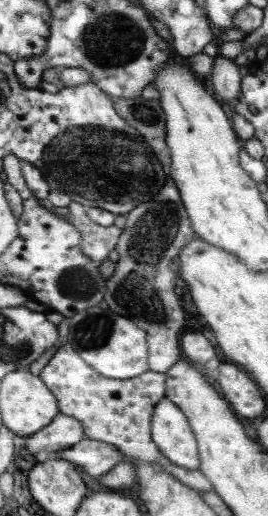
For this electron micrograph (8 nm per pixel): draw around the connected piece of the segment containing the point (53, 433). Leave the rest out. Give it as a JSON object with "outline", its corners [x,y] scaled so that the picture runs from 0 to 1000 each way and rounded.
{"outline":[[[224,800],[175,828],[101,847],[97,872],[134,886],[205,886],[213,874],[257,870],[317,851],[310,820]]]}

